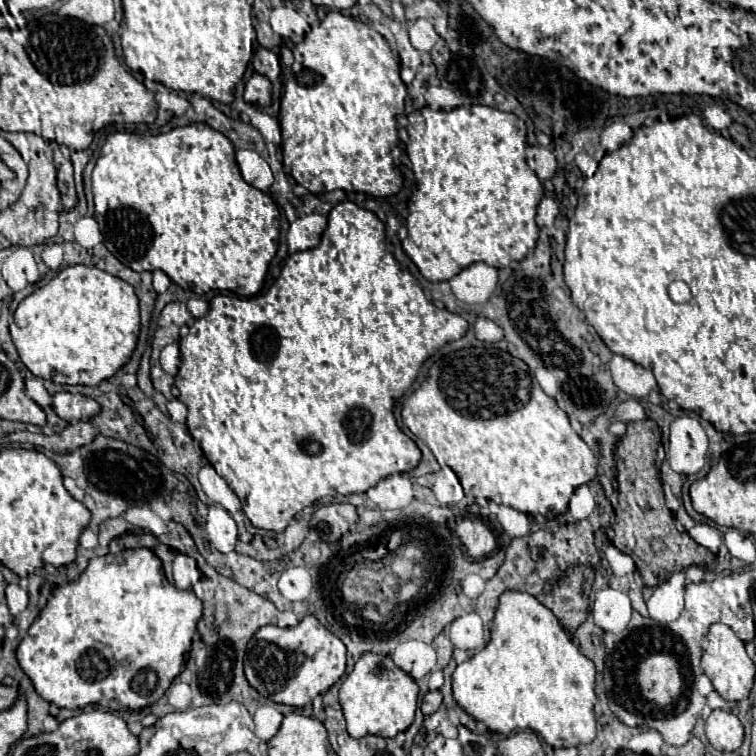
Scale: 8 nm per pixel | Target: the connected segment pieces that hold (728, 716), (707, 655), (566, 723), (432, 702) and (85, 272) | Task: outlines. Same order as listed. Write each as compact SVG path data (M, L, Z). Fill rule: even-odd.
M713 709L705 721L705 735L717 751L737 751L743 743L743 725L737 715L723 709Z
M723 623L711 625L711 629L707 633L707 645L701 655L701 669L711 679L715 691L725 701L743 701L749 697L753 679L755 679L755 665L749 659L743 641L727 625L723 625Z
M505 591L499 599L499 607L497 607L497 613L495 613L495 619L491 623L491 641L489 645L475 653L469 661L461 663L455 673L453 673L453 695L455 695L455 701L469 713L473 715L477 721L485 723L491 731L495 733L505 733L509 735L511 731L515 729L531 729L535 733L539 733L543 737L543 741L551 747L577 747L577 745L583 745L583 743L589 743L595 739L595 713L593 713L593 705L597 701L595 697L595 665L591 659L587 659L569 639L567 631L561 627L561 623L557 621L557 617L547 609L543 607L533 595L529 593L519 593L519 591Z
M429 691L427 695L423 697L421 703L422 713L425 713L425 715L431 715L431 713L435 713L435 711L439 709L441 701L443 701L443 695L441 695L439 691Z
M69 265L59 271L45 287L19 303L13 319L17 329L11 329L11 337L25 367L35 377L61 385L99 385L111 379L131 359L139 337L139 303L133 285L87 265Z

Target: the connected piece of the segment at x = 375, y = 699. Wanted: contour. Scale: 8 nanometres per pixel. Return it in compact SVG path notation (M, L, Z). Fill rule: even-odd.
M363 653L339 689L339 703L347 719L349 735L353 739L367 735L395 737L399 731L407 731L415 717L417 695L419 685L415 679L405 675L389 655Z

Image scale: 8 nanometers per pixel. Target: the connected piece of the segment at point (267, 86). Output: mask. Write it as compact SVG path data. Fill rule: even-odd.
M255 73L247 85L245 85L245 101L253 103L257 107L267 109L272 105L273 85L281 83L280 81L272 83L269 79L265 79L265 75Z

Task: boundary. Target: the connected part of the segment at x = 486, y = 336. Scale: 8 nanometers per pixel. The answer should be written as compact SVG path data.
M481 317L475 323L475 337L479 341L485 341L485 343L495 343L495 341L501 341L503 339L503 331L491 319L483 319Z

